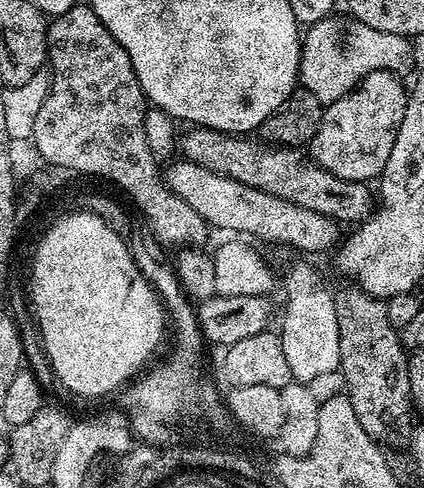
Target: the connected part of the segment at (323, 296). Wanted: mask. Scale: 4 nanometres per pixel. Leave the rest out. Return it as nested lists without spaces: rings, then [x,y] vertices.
[[[295,264],[287,272],[287,313],[283,316],[281,335],[285,359],[295,382],[312,382],[340,371],[335,298],[330,291],[315,288],[318,280],[318,274],[307,264]]]

